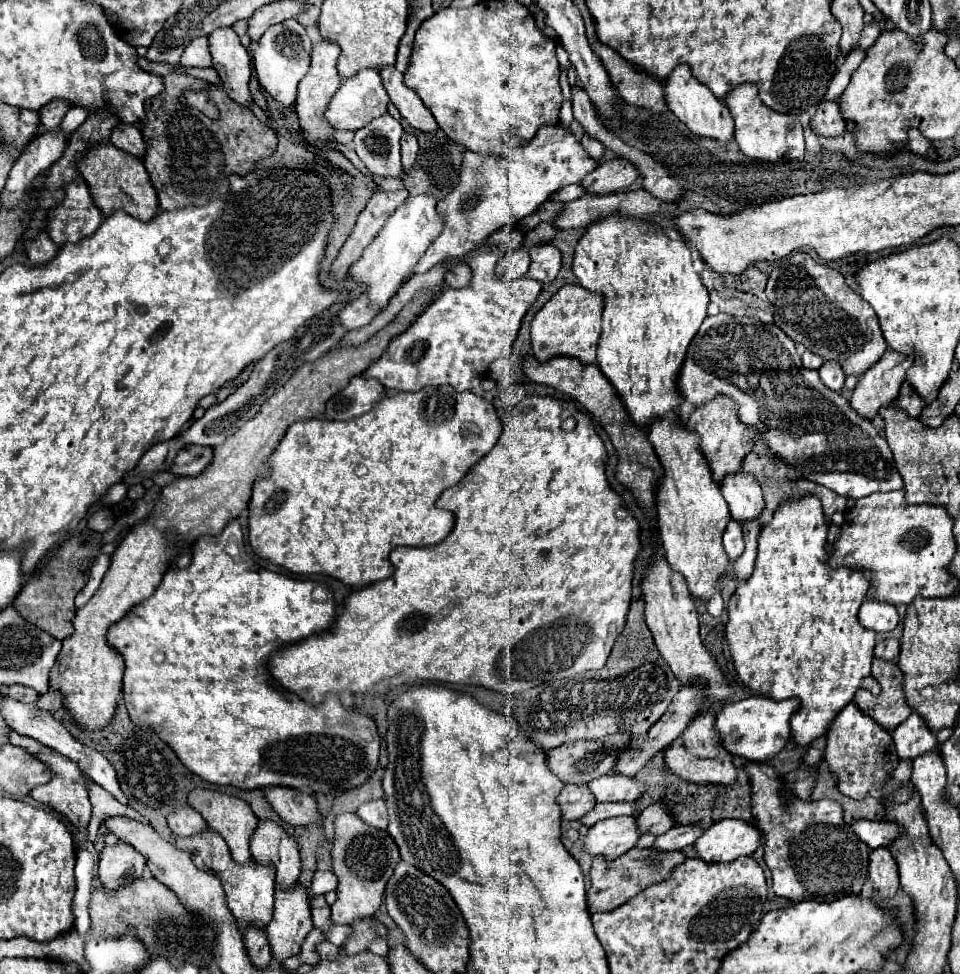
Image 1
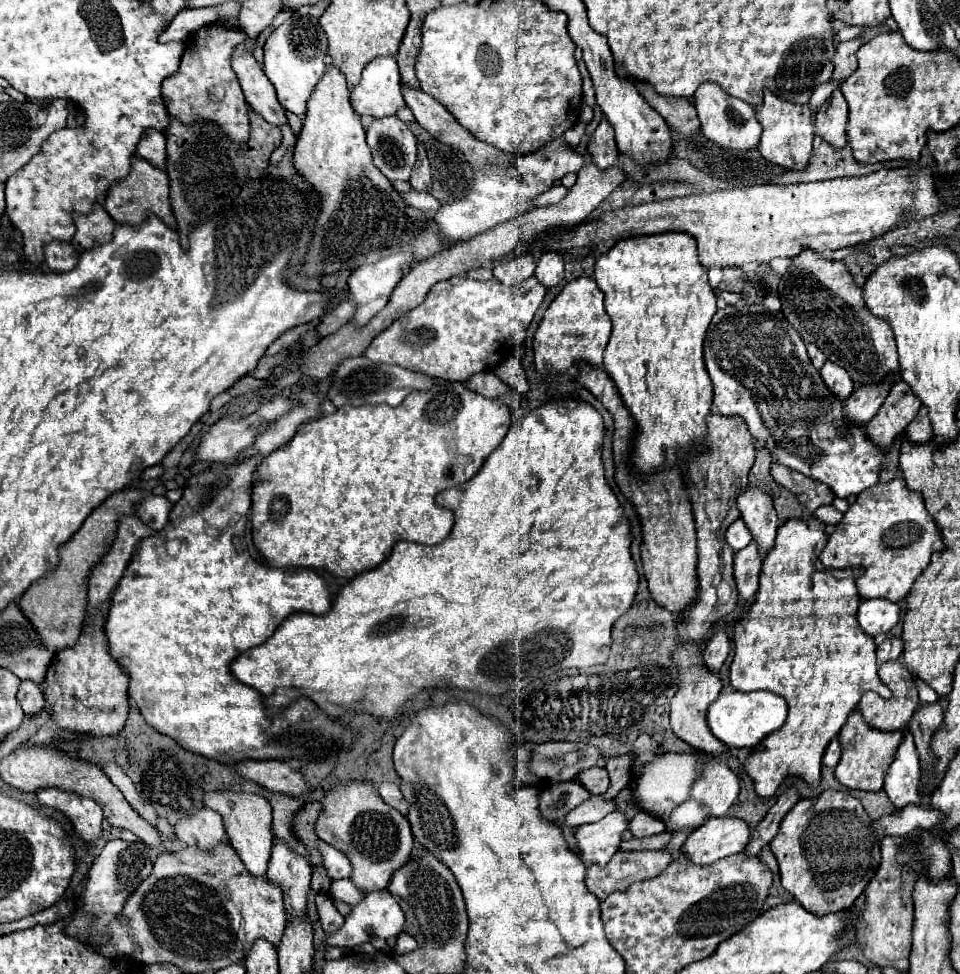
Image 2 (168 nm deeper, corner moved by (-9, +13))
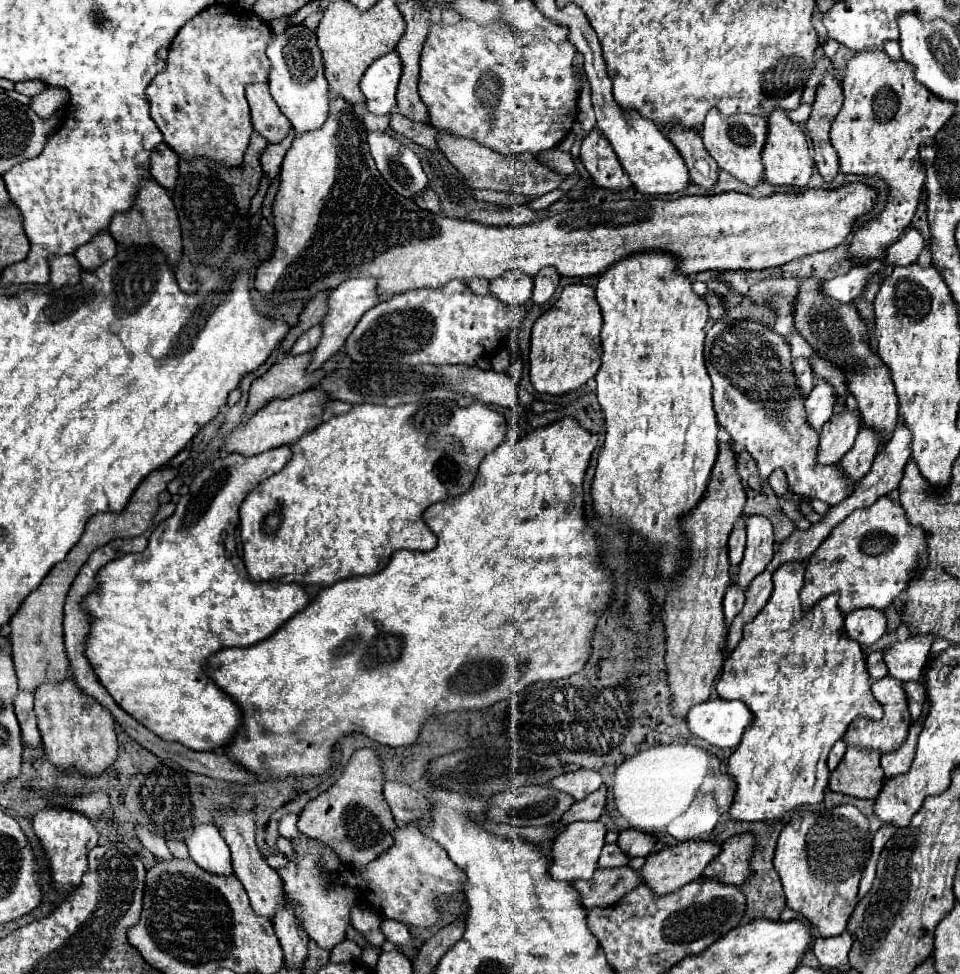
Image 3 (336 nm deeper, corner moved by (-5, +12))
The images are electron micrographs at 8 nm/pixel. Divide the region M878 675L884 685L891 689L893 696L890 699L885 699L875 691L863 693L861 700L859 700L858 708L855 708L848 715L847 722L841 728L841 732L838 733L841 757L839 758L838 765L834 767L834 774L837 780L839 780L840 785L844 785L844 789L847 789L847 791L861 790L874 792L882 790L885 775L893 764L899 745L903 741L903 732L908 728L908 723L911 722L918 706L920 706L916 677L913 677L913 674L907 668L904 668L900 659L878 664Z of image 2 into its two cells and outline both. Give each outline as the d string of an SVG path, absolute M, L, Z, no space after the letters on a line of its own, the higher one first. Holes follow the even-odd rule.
M900 659L878 664L878 675L884 685L891 689L893 696L890 699L885 699L875 691L863 693L858 703L858 710L861 716L864 717L864 720L867 721L870 727L880 729L882 732L895 732L895 730L907 729L908 723L911 722L918 706L920 706L916 677L913 677L913 674L907 668L904 668Z
M858 708L848 715L847 722L838 733L841 746L841 757L838 765L834 767L834 774L840 785L847 791L880 791L884 786L885 775L893 764L899 745L903 741L904 730L895 732L882 732L869 726Z

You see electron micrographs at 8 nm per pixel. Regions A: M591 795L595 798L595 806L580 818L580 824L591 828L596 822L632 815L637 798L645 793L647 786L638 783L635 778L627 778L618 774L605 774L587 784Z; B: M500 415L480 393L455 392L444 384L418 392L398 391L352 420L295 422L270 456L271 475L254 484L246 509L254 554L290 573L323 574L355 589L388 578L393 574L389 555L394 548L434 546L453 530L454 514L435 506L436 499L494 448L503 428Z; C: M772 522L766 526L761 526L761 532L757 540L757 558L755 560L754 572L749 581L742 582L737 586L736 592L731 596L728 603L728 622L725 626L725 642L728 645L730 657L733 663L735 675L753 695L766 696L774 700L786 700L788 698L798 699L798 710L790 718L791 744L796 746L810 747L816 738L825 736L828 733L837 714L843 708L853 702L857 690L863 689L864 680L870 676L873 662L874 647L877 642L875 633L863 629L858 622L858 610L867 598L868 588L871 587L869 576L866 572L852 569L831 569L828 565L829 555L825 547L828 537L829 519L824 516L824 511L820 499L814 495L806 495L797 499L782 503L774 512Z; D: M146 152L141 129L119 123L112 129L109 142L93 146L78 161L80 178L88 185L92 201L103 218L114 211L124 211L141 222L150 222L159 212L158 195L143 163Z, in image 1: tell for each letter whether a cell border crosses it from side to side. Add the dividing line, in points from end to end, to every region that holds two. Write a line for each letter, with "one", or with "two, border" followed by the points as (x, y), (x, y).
A: two, border (633, 802), (612, 801), (595, 803)
B: one
C: one
D: two, border (110, 141), (120, 149), (142, 159)

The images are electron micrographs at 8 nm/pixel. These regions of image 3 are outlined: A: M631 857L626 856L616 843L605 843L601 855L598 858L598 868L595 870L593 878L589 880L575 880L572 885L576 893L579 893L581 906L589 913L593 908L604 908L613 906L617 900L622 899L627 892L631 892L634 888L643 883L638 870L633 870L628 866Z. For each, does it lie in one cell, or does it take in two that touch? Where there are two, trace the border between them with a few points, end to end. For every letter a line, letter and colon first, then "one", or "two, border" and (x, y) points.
A: two, border (626, 865), (612, 867), (598, 868)

